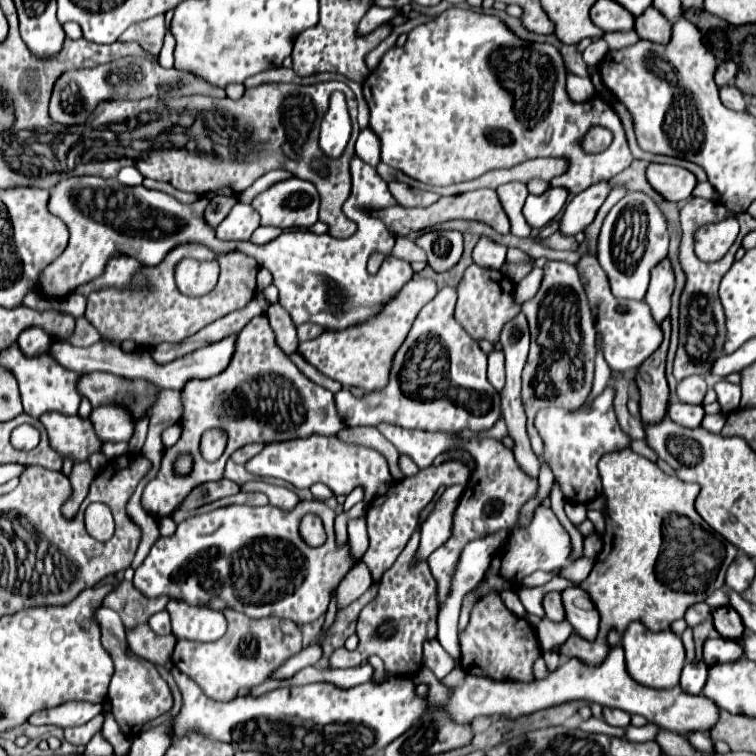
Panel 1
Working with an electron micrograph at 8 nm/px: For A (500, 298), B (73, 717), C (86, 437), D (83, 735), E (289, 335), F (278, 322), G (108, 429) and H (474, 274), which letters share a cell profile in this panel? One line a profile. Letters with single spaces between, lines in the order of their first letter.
A H
B
C
D
E F
G

